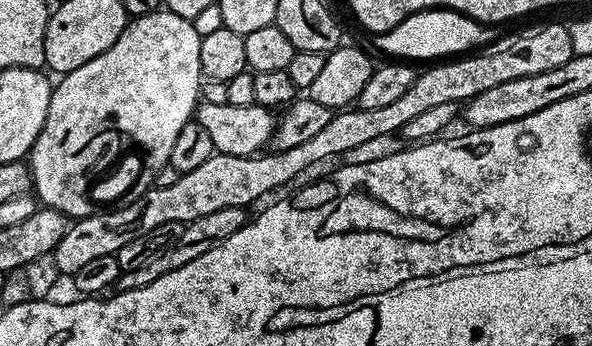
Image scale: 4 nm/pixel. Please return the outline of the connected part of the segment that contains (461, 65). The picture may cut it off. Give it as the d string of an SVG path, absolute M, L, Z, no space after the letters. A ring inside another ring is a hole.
M556 21L533 33L522 34L513 45L504 45L493 53L484 52L488 51L476 51L471 55L460 55L455 59L429 64L429 69L425 73L417 72L414 83L410 83L410 87L386 107L349 107L333 112L330 123L326 123L326 127L322 127L322 131L318 131L314 139L306 139L306 143L298 143L298 147L276 149L272 153L261 151L251 157L213 152L206 163L194 167L194 171L181 173L170 187L153 187L146 190L134 203L108 207L89 217L73 220L50 254L56 264L57 274L76 273L89 259L95 259L98 255L116 254L135 237L154 231L171 221L187 223L202 215L211 215L221 207L251 206L251 201L290 184L299 173L306 172L311 165L316 165L327 157L339 159L343 153L350 151L350 147L358 147L378 135L399 134L400 129L410 123L410 119L423 115L430 107L442 103L463 103L474 95L482 95L482 91L487 91L498 83L522 79L522 75L542 75L542 71L554 71L554 67L562 67L562 63L566 63L574 55L568 25L559 25Z

